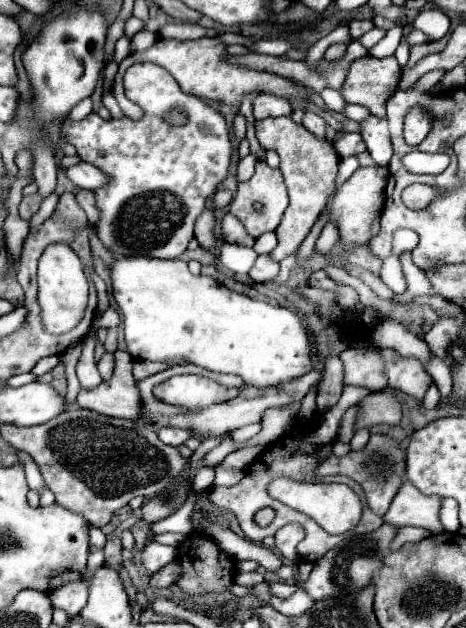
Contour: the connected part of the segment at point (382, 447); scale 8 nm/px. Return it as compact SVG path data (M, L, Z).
M371 435L369 439L369 445L363 449L363 451L349 451L345 457L337 457L337 455L331 455L325 463L319 465L317 469L317 475L323 477L323 475L347 475L351 477L353 481L361 483L365 495L367 495L367 505L369 509L383 517L395 497L395 493L399 491L399 485L405 481L405 453L399 449L399 445L389 439L387 435Z

